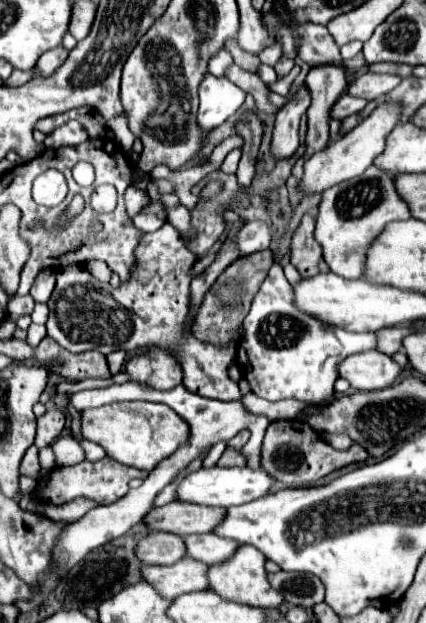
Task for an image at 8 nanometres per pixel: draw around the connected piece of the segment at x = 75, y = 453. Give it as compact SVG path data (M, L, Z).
M68 434L60 436L52 444L52 450L54 450L56 458L58 458L58 466L74 466L74 464L80 464L86 458L82 446Z

